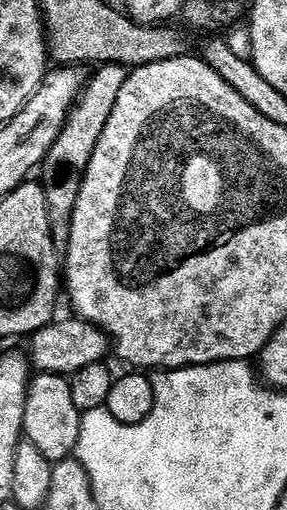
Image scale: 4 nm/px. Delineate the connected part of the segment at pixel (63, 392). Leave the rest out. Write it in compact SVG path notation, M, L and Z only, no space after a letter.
M51 372L36 375L27 387L23 433L26 443L52 462L68 459L74 453L83 421L79 407L73 402L68 377L54 376Z

